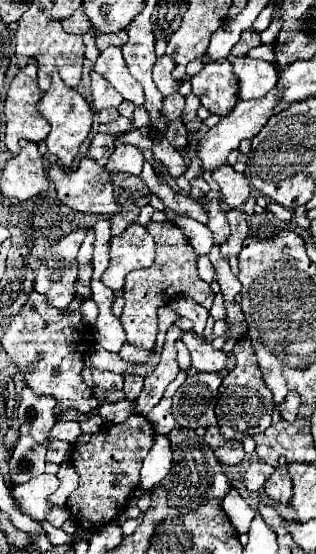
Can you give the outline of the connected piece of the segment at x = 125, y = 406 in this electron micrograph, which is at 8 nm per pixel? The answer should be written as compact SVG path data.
M120 400L120 402L116 402L116 404L104 402L104 404L100 404L98 410L100 410L100 416L104 418L104 422L120 424L120 422L128 420L130 414L134 414L134 408L136 408L134 402L130 402L130 400Z

